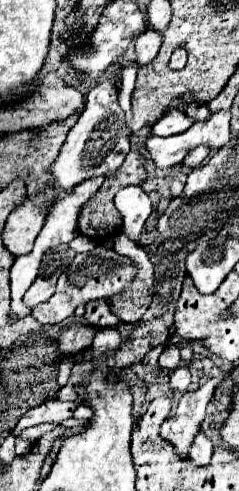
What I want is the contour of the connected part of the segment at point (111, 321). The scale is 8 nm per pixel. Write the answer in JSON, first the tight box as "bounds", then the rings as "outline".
{"bounds":[84,301,118,327],"outline":[[[90,301],[86,305],[86,313],[84,313],[84,319],[94,325],[94,327],[116,327],[118,325],[118,317],[110,311],[110,305],[108,301]]]}

